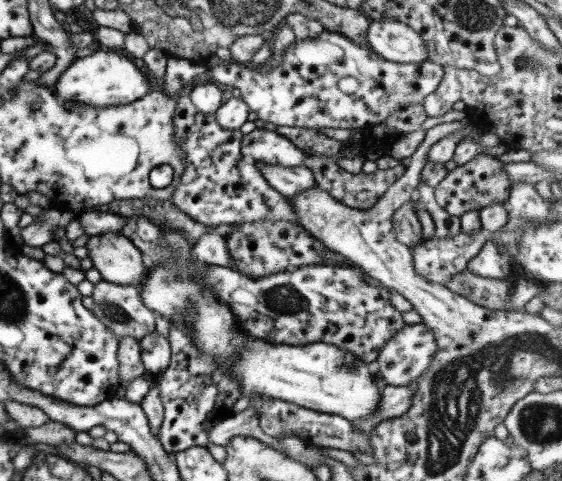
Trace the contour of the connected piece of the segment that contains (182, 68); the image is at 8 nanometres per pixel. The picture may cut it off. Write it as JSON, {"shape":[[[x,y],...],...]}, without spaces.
{"shape":[[[169,56],[164,74],[165,86],[162,90],[168,96],[176,96],[183,86],[197,74],[203,74],[207,69],[207,63],[192,63],[189,60]]]}

